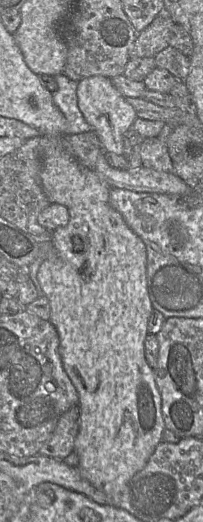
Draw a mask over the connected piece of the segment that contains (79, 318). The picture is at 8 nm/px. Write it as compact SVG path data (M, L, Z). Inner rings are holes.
M58 147L55 149L55 151L50 155L45 157L43 160L42 164L42 169L41 169L41 182L42 182L42 188L43 191L48 198L49 202L51 204L62 204L68 208L69 211L69 221L66 225L61 226L57 229L55 229L52 234L51 234L51 240L53 243L53 252L52 255L49 256L47 259L43 260L42 263L40 264L40 267L37 271L36 278L41 286L41 290L43 293L43 296L48 298L50 307L51 307L51 317L50 317L50 322L56 327L59 338L60 338L60 355L62 358L63 366L64 369L69 376L70 380L74 384L78 395L79 395L79 407L80 407L80 426L79 426L79 432L75 440L75 447L74 447L74 452L77 453L79 457L79 464L77 468L79 469L79 472L81 476L86 479L91 485L93 485L96 489L104 492L106 495L111 496L113 494L118 494L123 490L123 487L131 480L131 478L139 472L141 469L145 467L147 464L149 458L151 455L154 453L156 447L160 442L162 442L162 434L163 431L165 430L165 423L163 419L163 414L162 414L162 398L161 398L161 393L157 387L156 380L155 380L155 372L154 369L149 366L147 363L147 360L145 358L145 339L147 335L149 334L148 332L148 322L149 319L153 313L153 306L149 297L149 292L148 292L148 287L147 287L147 251L146 251L146 246L142 239L126 224L125 220L123 219L122 215L116 211L110 204L109 202L109 194L111 187L106 183L106 181L94 170L91 170L80 163L78 163L71 155L69 155L67 152L65 152L61 147Z

